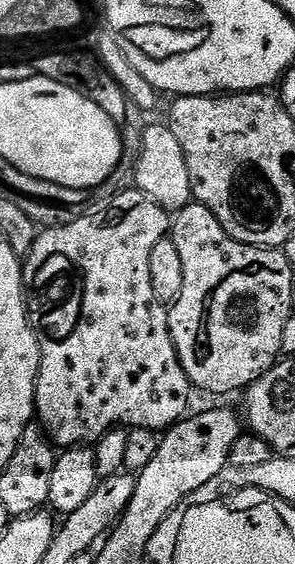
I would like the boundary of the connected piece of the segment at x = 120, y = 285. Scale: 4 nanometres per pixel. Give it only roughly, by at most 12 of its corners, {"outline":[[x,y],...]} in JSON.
{"outline":[[135,189],[22,263],[60,449],[163,433],[192,382]]}

